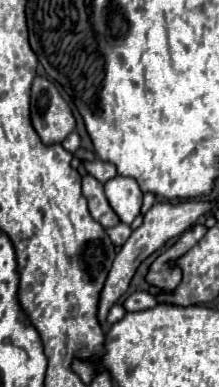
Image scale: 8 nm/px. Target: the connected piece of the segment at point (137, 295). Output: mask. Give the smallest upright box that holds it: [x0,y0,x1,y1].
[123,291,157,311]

